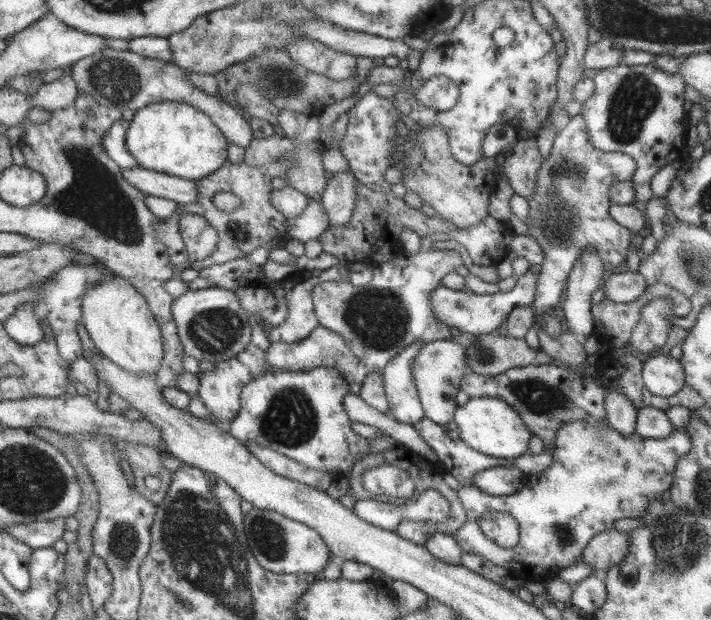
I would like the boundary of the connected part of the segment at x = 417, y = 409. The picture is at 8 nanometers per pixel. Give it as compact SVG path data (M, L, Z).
M412 342L400 354L391 358L381 371L390 408L388 414L394 420L406 424L414 425L425 417L419 402L418 386L412 374L412 361L424 343L426 342Z

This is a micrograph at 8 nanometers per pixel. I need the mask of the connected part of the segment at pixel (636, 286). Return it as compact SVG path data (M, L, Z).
M620 272L610 276L600 288L604 289L606 299L618 303L629 303L644 294L646 280L639 272Z

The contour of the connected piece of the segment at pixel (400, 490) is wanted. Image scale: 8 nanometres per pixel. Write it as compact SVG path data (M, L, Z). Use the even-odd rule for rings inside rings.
M382 464L370 468L362 476L362 485L365 490L376 495L388 495L390 498L409 498L416 490L412 473L403 466Z

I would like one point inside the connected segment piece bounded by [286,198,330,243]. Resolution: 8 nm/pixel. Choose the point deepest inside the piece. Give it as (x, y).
(313, 221)

